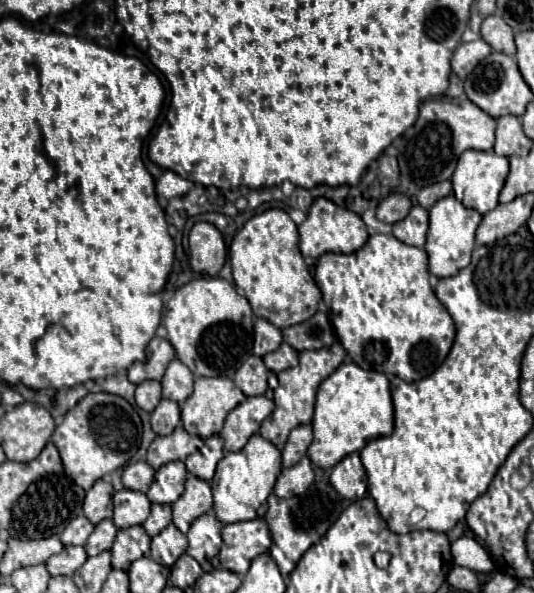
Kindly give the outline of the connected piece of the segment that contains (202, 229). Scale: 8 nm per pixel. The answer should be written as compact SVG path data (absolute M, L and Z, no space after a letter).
M199 221L193 225L189 233L189 251L191 251L191 267L203 275L219 275L221 267L227 259L227 249L223 235L217 231L215 225Z

